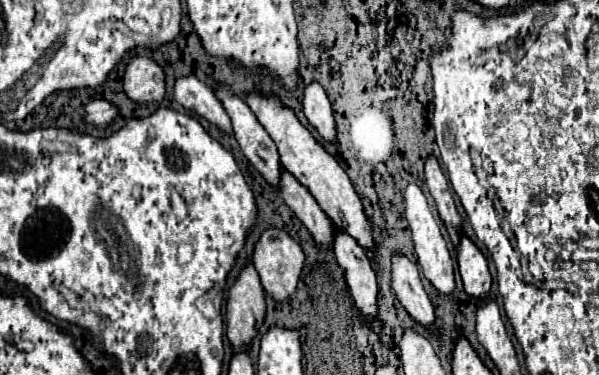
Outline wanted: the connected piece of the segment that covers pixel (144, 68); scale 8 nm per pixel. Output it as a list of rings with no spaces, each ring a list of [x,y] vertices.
[[[135,57],[123,77],[125,93],[135,103],[161,103],[165,97],[165,73],[149,57]]]

